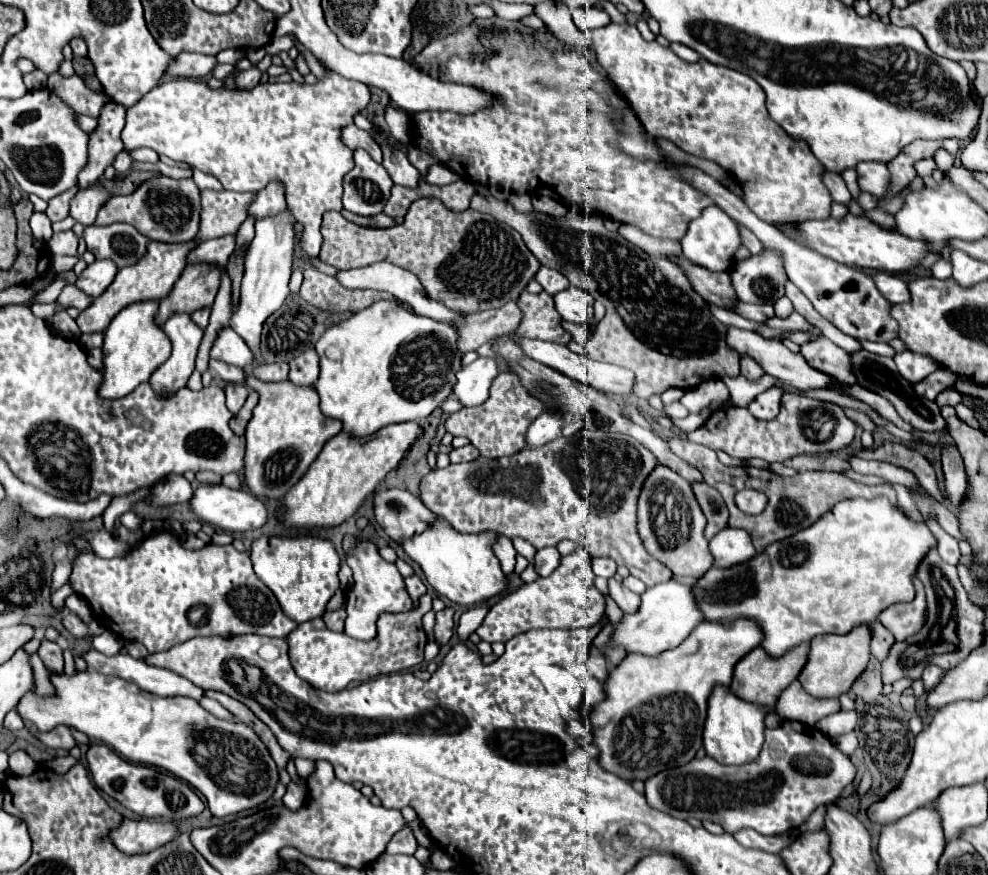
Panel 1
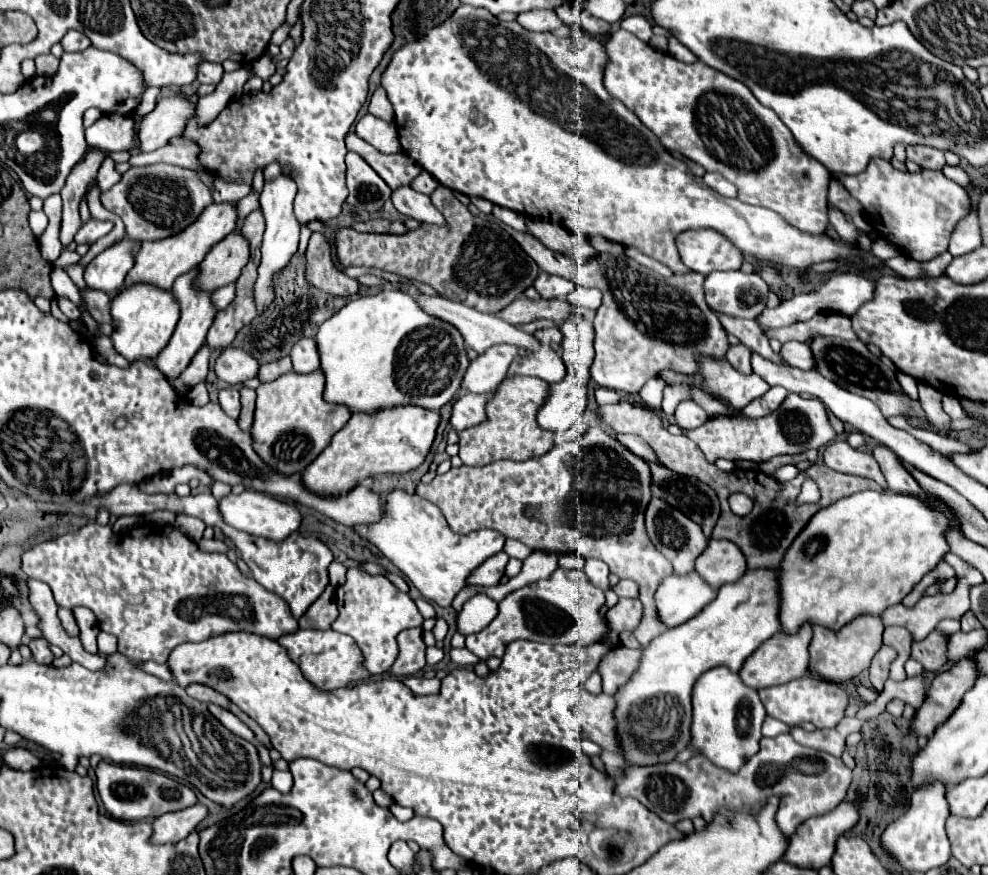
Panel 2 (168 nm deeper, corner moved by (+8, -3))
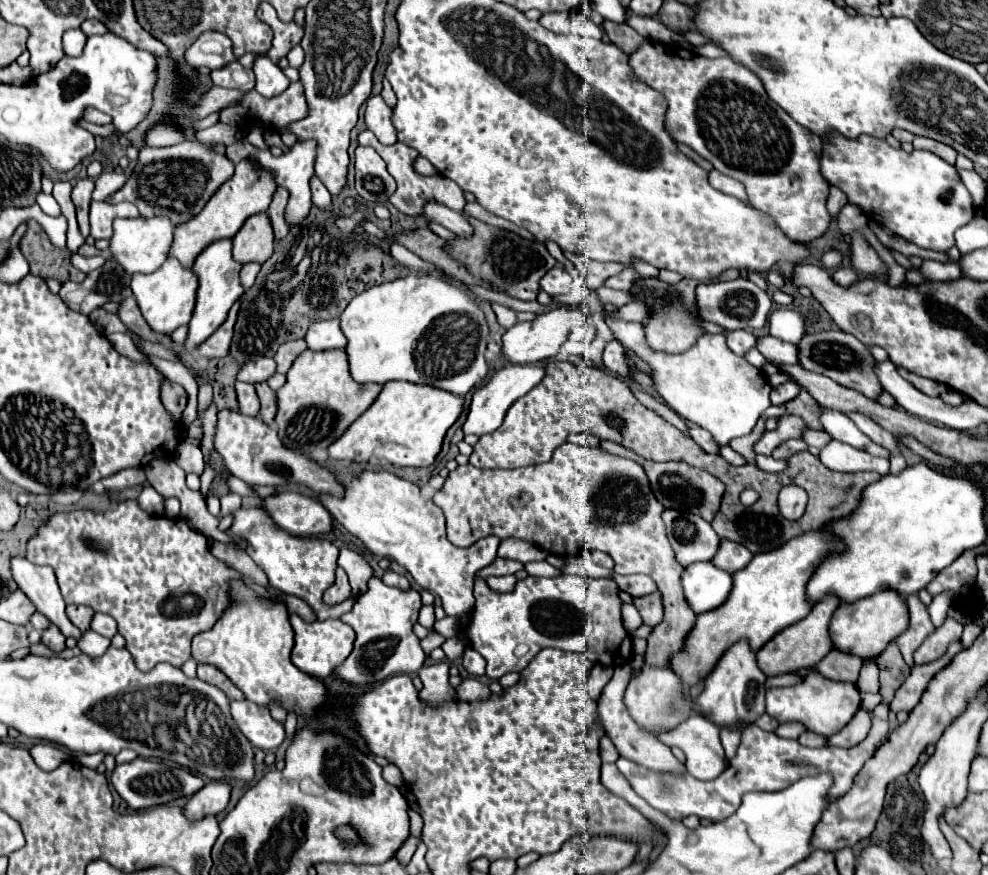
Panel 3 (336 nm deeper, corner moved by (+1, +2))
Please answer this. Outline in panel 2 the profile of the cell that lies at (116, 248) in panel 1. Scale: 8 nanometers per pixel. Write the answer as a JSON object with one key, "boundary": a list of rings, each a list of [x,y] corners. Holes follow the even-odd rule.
{"boundary":[[[89,219],[81,229],[79,229],[79,233],[75,235],[75,243],[95,243],[99,237],[103,237],[103,235],[107,235],[109,231],[113,229],[113,223],[111,221],[97,221],[97,219]]]}

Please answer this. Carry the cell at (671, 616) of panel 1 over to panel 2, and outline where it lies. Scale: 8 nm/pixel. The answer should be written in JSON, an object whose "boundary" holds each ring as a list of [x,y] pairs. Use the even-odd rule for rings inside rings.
{"boundary":[[[697,571],[687,575],[669,575],[655,593],[659,617],[667,627],[681,625],[695,617],[717,591]]]}

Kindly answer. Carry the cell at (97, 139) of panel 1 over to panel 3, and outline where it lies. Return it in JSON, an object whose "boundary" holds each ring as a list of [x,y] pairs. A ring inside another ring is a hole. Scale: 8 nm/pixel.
{"boundary":[[[90,178],[78,180],[74,190],[72,190],[72,200],[74,200],[74,206],[76,206],[76,218],[78,218],[78,226],[80,226],[80,232],[82,232],[84,238],[90,234],[88,206],[90,206],[92,190],[94,190],[94,182]]]}

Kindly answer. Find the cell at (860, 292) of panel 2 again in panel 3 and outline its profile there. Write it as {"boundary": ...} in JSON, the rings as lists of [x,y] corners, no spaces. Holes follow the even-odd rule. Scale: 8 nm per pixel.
{"boundary":[[[838,268],[838,270],[834,272],[834,282],[840,284],[842,288],[848,288],[848,286],[852,286],[852,284],[858,282],[858,280],[860,280],[860,276],[858,276],[858,272],[852,270],[852,268]]]}

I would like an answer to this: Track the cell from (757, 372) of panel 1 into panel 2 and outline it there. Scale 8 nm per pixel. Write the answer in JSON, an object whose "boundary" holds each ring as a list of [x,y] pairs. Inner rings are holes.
{"boundary":[[[733,345],[733,347],[729,347],[729,351],[727,351],[725,357],[727,357],[729,363],[731,363],[735,369],[739,369],[741,373],[749,373],[749,371],[751,371],[751,365],[749,365],[751,351],[749,351],[745,345]]]}

